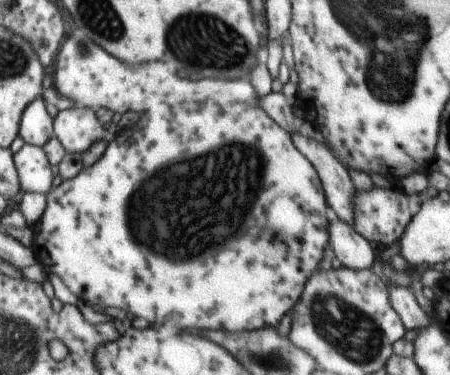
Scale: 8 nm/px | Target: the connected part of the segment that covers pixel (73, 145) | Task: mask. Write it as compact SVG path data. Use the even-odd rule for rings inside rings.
M75 106L56 114L54 134L69 154L76 155L89 151L95 144L110 143L117 135L115 129L103 128L97 110Z

